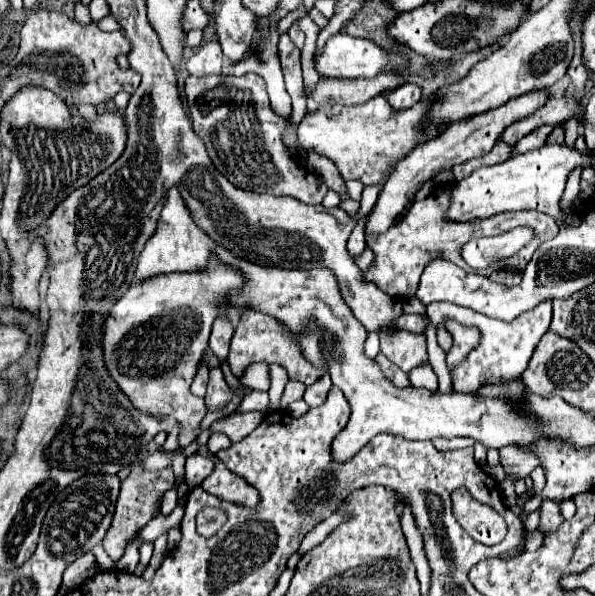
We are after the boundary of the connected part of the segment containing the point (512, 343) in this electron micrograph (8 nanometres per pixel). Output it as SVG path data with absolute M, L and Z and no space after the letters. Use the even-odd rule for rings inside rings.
M551 301L539 303L535 309L521 313L513 321L497 321L487 315L481 315L473 309L451 305L451 303L431 303L427 307L427 317L433 325L443 323L445 319L455 319L457 323L465 327L477 327L481 333L481 341L475 349L469 351L469 355L451 371L453 379L453 393L477 393L485 385L503 385L503 381L515 381L521 379L523 371L529 365L531 353L535 351L535 345L541 341L541 337L547 333L551 323Z

